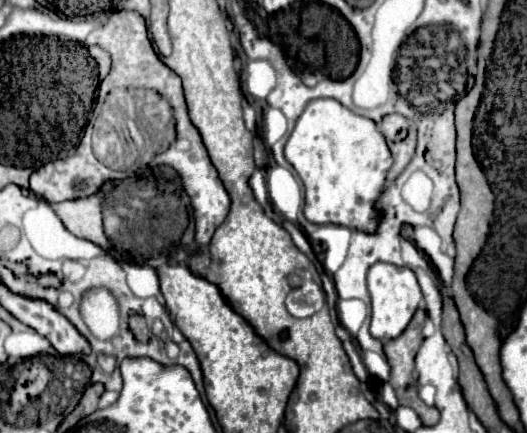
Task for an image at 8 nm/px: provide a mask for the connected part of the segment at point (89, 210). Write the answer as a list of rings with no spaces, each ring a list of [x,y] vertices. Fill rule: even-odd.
[[[93,194],[87,198],[52,203],[51,207],[71,234],[109,248],[109,240],[103,232],[103,200],[103,194]]]

